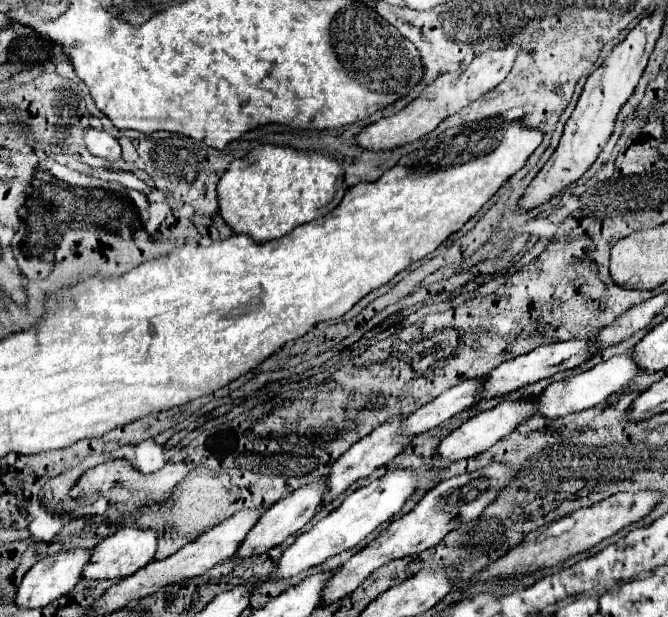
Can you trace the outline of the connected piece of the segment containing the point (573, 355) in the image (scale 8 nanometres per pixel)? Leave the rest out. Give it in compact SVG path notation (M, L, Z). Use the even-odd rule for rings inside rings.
M592 334L584 340L568 340L568 342L558 342L558 344L546 344L546 346L538 346L536 350L524 354L524 356L518 356L518 358L512 358L508 362L502 362L500 366L496 366L488 376L488 394L484 394L484 400L490 400L490 398L496 398L496 396L504 396L508 392L514 392L522 386L528 386L528 384L534 384L538 380L544 380L544 378L550 378L558 372L564 372L564 370L572 370L576 366L580 366L588 356L590 356L590 348L588 348L588 342Z

